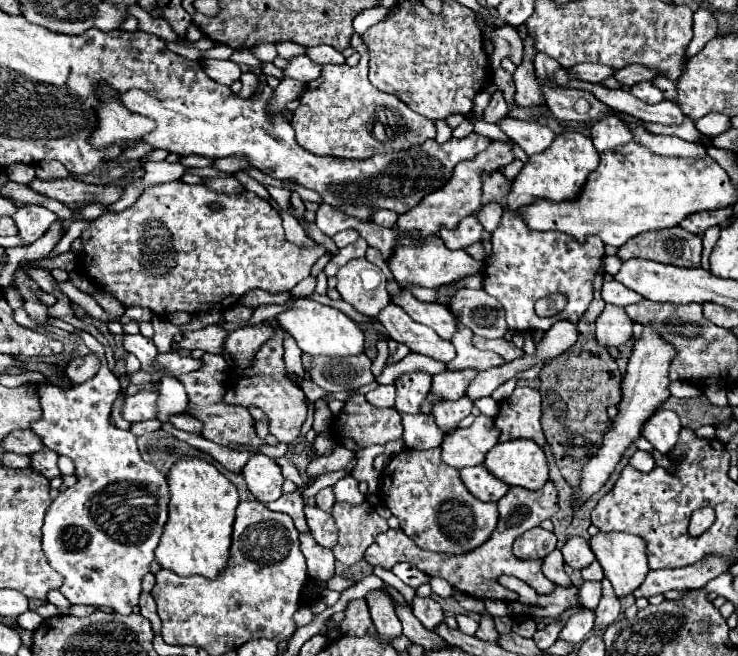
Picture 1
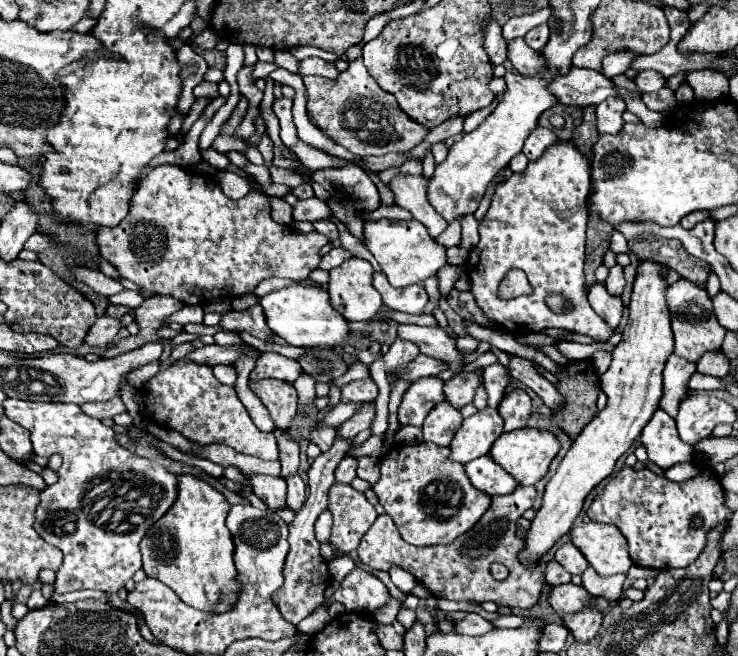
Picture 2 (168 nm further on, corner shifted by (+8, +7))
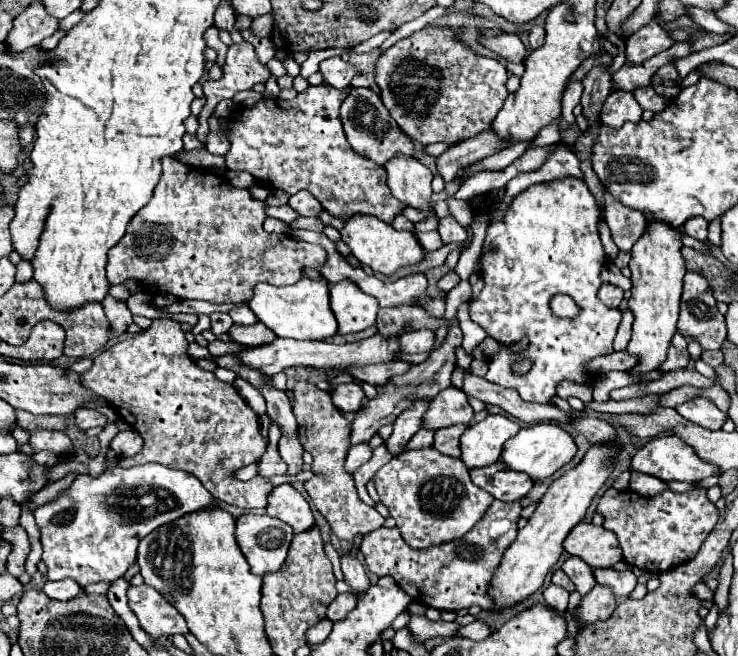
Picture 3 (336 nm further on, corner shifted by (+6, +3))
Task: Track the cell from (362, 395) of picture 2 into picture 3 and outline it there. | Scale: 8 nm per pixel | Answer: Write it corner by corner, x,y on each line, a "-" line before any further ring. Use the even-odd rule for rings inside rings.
357,382
339,384
331,388
331,400
341,412
357,412
365,404
365,394

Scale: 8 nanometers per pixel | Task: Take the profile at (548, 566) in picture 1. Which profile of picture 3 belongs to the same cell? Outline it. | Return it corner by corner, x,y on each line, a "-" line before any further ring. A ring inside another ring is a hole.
561,568
553,572
551,582
553,582
553,584
557,584
557,586
561,586
561,588
565,588
567,592
573,592
573,590
575,590
575,586
573,586
573,584
571,584
571,580
569,580
569,576
567,576

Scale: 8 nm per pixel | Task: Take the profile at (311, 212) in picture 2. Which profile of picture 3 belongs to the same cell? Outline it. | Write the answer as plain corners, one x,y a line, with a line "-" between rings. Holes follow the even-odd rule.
287,204
285,206
265,206
265,214
271,218
277,218
277,220
283,220
287,224
297,218
297,212
291,210

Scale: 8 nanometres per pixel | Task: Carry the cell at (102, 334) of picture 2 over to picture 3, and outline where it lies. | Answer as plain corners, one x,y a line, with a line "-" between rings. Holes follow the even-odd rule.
107,296
103,300
103,310
105,310
105,314
107,314
109,322
111,322
111,338
117,340
119,336
125,334
127,326
131,324
133,314
129,312
125,300
117,300
113,296

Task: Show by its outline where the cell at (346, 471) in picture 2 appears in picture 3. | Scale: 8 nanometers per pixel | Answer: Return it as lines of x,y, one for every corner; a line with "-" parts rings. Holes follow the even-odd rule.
361,442
357,446
351,446
349,448
349,454
347,454
347,462
345,462
347,472
353,474
361,464
365,464
371,458
371,454
373,454
373,450
369,448
367,442

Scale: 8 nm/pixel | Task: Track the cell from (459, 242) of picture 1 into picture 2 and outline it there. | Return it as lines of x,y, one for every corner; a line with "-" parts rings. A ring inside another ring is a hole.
397,176
391,190
395,194
397,206
409,210
413,214
413,218
419,220
421,224
425,224
427,232
433,238
437,238
439,234
443,234
447,230
449,224
427,202
425,184
427,184
427,180
423,176

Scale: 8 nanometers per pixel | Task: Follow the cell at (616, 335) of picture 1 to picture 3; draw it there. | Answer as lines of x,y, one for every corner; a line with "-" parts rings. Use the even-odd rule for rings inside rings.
603,284
599,290
599,298
609,308
619,308
619,304
623,300
623,290
619,286
613,286
613,284

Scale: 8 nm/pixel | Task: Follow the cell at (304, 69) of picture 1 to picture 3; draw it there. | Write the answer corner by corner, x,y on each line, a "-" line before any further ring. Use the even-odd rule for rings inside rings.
329,58
329,60
323,60
319,64
319,70
323,72
325,76
325,82
335,86
335,88
347,88
349,82
357,76
357,74
363,74
359,68
351,66
349,62
345,62
343,58

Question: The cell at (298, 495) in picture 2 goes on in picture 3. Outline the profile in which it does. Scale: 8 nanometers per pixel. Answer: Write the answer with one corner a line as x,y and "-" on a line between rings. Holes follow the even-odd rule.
295,434
295,436
281,436
281,440
279,440
279,444
277,444
277,450
279,450
279,456
287,462
287,466
289,466
289,470
287,470
287,474
289,476
295,476
295,474
299,474
301,472
301,466
303,466
303,460
301,460
301,456
303,456
303,446
301,446
301,442
299,442
299,436

